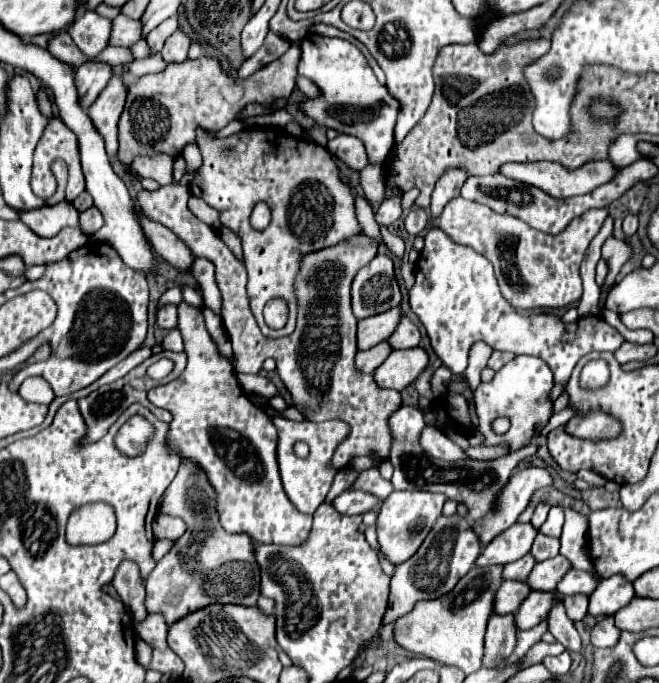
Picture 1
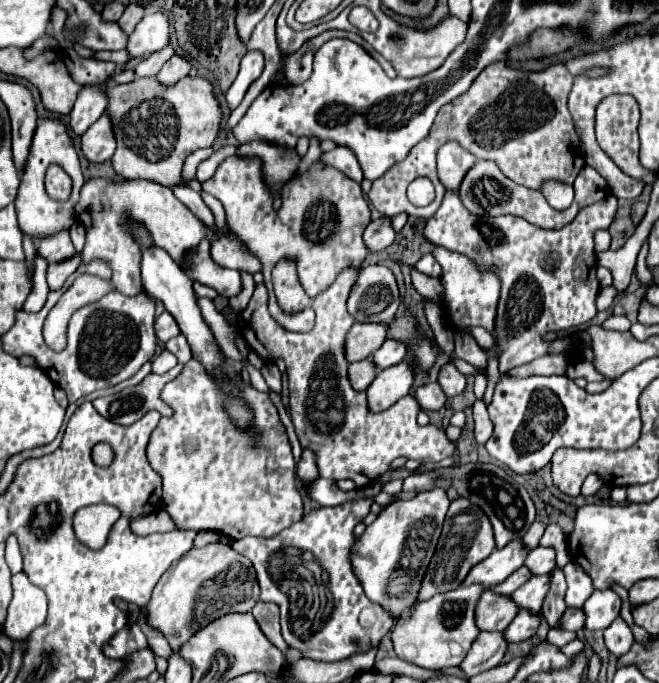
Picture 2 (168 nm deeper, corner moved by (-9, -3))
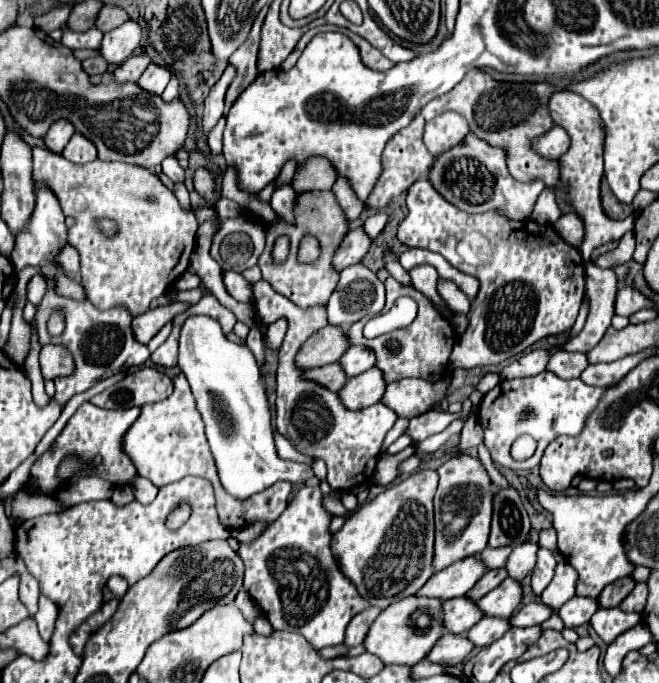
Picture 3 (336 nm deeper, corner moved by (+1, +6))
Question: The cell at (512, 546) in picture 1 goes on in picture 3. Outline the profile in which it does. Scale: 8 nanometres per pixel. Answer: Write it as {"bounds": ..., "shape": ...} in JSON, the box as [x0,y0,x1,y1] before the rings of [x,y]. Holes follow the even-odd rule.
{"bounds":[418,557,488,601],"shape":[[[480,557],[460,559],[446,567],[444,571],[434,573],[418,591],[418,595],[440,597],[444,601],[452,597],[462,597],[474,587],[474,583],[478,583],[478,579],[482,579],[486,571],[488,569]]]}

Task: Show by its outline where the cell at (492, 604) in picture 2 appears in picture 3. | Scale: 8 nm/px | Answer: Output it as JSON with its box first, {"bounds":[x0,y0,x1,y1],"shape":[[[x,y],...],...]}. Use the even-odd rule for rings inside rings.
{"bounds":[444,597,484,635],"shape":[[[466,597],[448,599],[444,603],[444,625],[450,633],[466,635],[466,631],[470,631],[470,627],[474,627],[474,623],[478,623],[478,619],[484,617],[478,611],[478,607],[474,607],[474,603],[476,601]]]}

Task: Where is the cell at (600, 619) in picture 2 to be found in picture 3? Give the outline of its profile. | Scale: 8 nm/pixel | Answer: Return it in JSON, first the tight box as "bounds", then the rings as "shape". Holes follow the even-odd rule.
{"bounds":[558,595,598,629],"shape":[[[574,595],[570,601],[566,601],[558,609],[558,615],[564,621],[564,625],[572,629],[572,627],[588,623],[596,611],[598,611],[598,599],[588,599],[588,597],[582,597],[582,595]]]}

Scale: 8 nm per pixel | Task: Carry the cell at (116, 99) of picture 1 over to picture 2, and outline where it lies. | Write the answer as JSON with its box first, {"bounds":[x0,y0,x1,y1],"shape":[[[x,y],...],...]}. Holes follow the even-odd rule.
{"bounds":[80,114,116,164],"shape":[[[102,114],[100,120],[96,120],[86,130],[86,134],[82,136],[82,142],[80,142],[80,150],[82,150],[84,158],[94,164],[100,164],[100,162],[106,162],[112,158],[112,154],[116,150],[116,142],[112,136],[112,124],[108,120],[108,114]]]}

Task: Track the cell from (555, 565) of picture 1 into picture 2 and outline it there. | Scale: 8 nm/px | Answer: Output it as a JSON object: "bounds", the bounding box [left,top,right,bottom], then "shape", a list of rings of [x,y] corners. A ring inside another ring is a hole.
{"bounds":[512,576,548,614],"shape":[[[532,576],[526,584],[522,584],[516,592],[512,592],[512,602],[520,608],[520,610],[528,610],[532,614],[540,612],[542,608],[542,600],[544,600],[544,592],[548,592],[548,576]]]}

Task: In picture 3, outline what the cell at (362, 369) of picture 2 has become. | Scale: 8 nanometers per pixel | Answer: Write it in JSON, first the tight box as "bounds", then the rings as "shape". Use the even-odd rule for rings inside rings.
{"bounds":[306,363,348,391],"shape":[[[330,363],[326,367],[310,369],[310,371],[306,371],[306,377],[322,383],[324,387],[328,387],[332,391],[340,391],[348,381],[348,375],[342,375],[342,367],[338,367],[338,363]]]}

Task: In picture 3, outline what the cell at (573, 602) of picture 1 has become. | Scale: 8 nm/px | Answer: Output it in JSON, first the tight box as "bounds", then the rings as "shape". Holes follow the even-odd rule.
{"bounds":[510,603,556,627],"shape":[[[528,603],[516,615],[510,617],[510,623],[512,623],[512,627],[532,627],[532,625],[544,623],[554,613],[556,611],[552,607],[546,607],[544,603]]]}

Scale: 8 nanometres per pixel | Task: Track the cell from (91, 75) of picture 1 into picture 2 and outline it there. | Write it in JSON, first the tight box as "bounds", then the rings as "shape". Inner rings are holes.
{"bounds":[70,84,108,136],"shape":[[[106,84],[98,86],[84,86],[72,112],[70,112],[70,130],[76,136],[82,136],[90,124],[94,124],[106,110],[108,98],[106,98]]]}

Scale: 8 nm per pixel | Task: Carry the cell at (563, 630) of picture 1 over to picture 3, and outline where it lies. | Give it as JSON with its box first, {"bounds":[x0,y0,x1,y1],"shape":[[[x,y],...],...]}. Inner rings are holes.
{"bounds":[532,549,556,597],"shape":[[[538,549],[538,561],[536,561],[536,567],[532,571],[532,591],[534,591],[534,595],[540,597],[540,593],[550,585],[550,579],[554,577],[554,567],[556,567],[554,555],[546,549]]]}

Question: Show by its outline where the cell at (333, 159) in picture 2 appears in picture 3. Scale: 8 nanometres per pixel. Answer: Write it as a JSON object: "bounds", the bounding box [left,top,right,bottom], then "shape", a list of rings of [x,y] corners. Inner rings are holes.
{"bounds":[292,159,336,191],"shape":[[[306,159],[302,167],[296,167],[296,175],[292,179],[294,191],[308,189],[330,189],[336,181],[334,167],[326,163],[326,159]]]}

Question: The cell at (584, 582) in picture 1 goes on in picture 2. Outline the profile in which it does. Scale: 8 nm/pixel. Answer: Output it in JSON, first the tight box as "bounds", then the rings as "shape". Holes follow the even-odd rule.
{"bounds":[564,564,594,608],"shape":[[[566,564],[564,566],[568,590],[566,590],[566,604],[572,608],[582,608],[582,604],[588,600],[588,596],[594,592],[590,576],[576,564]]]}

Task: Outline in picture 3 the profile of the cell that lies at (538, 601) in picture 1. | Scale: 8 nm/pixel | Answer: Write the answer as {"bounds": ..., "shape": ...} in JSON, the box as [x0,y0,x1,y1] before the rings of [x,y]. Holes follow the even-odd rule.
{"bounds":[468,617,510,647],"shape":[[[484,617],[468,631],[468,639],[476,647],[486,647],[486,645],[498,641],[508,629],[510,629],[510,621],[508,619],[486,619]]]}

